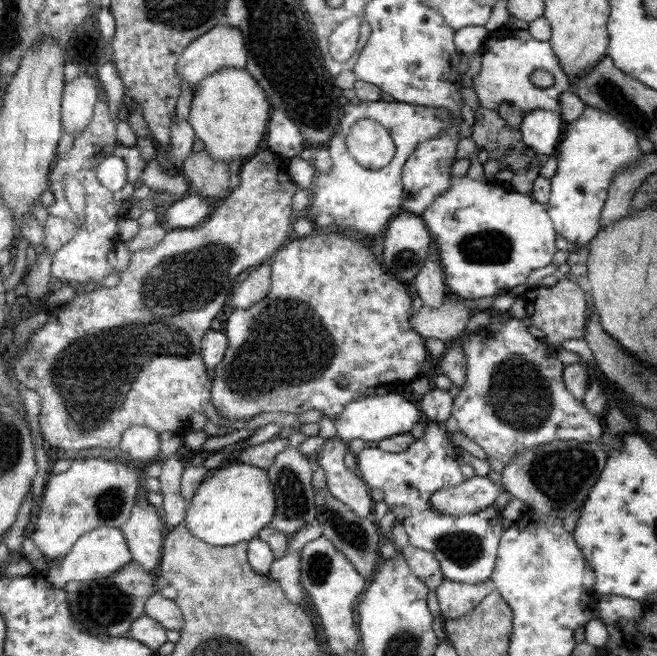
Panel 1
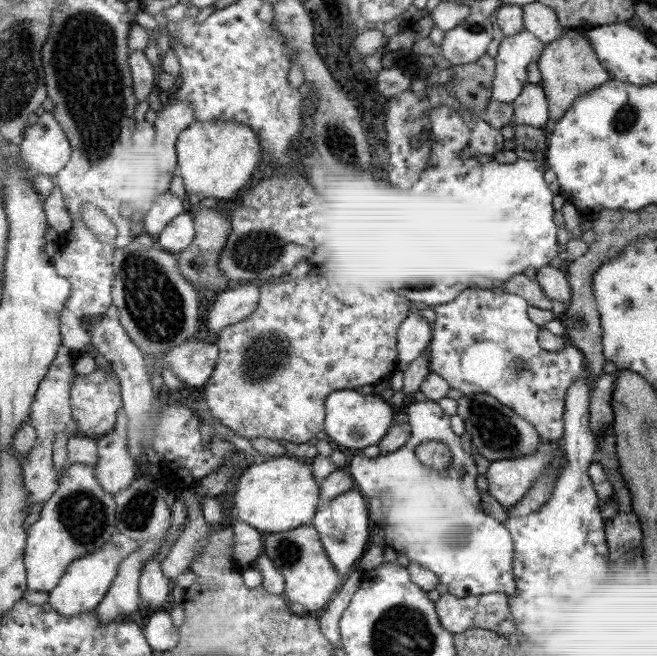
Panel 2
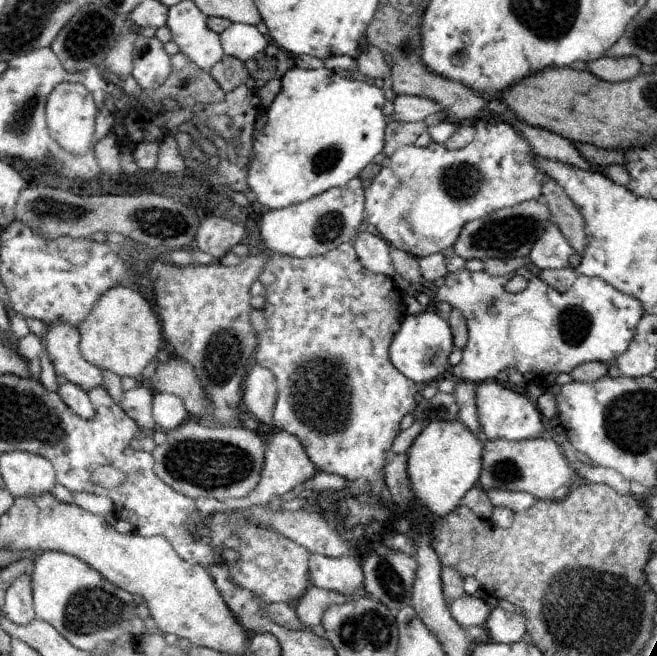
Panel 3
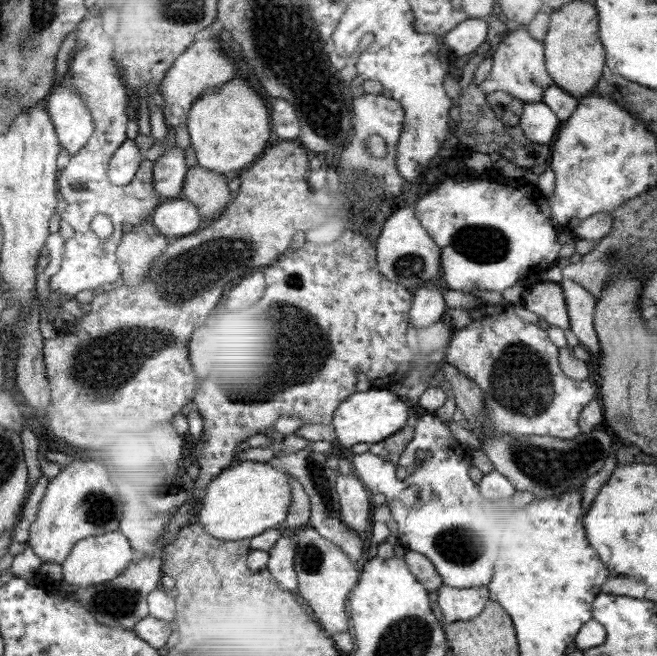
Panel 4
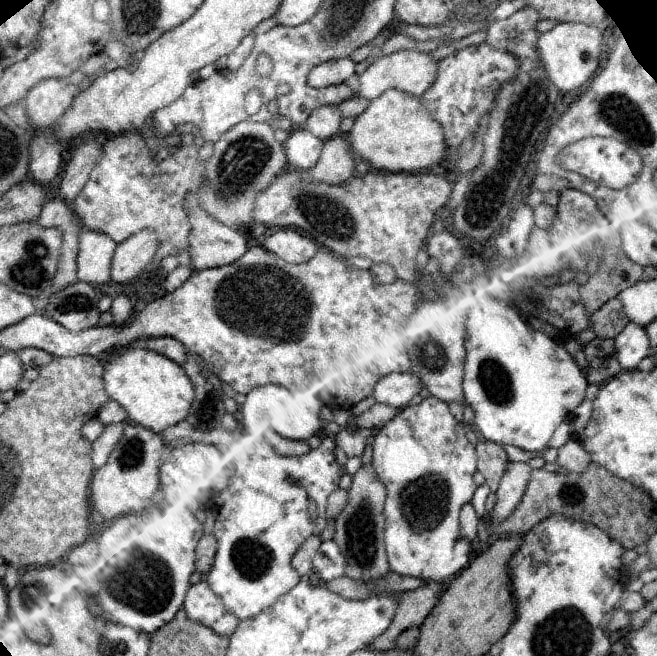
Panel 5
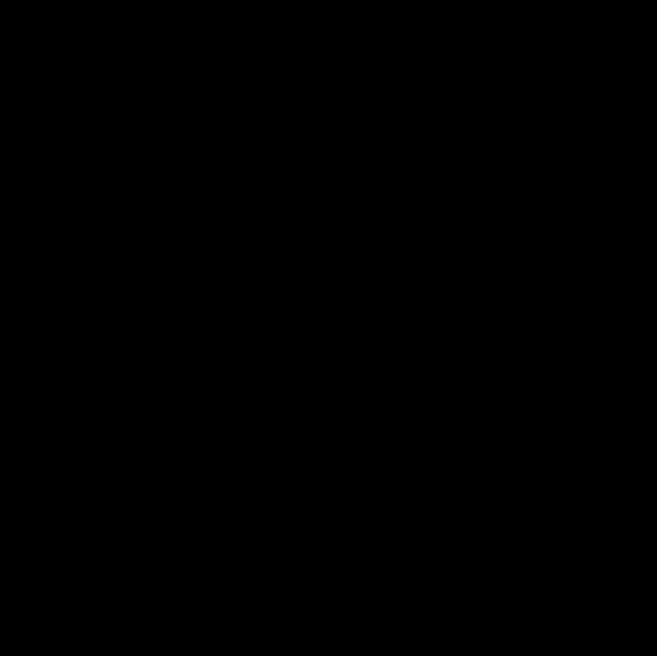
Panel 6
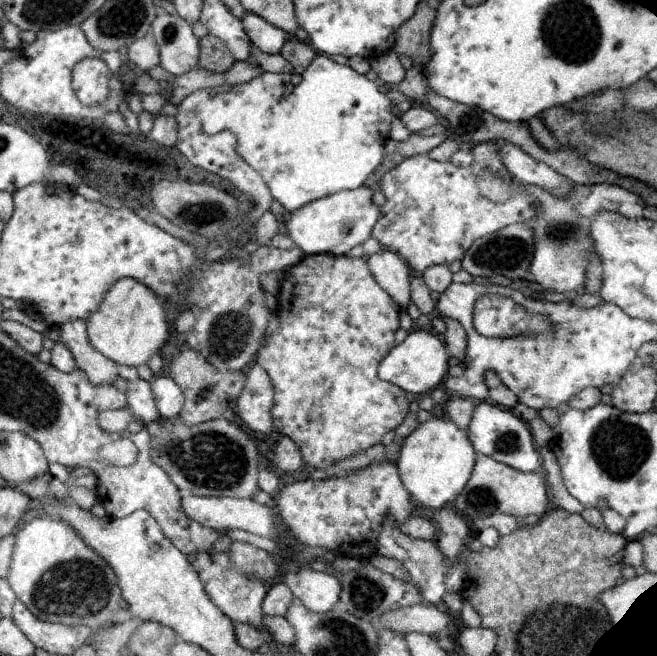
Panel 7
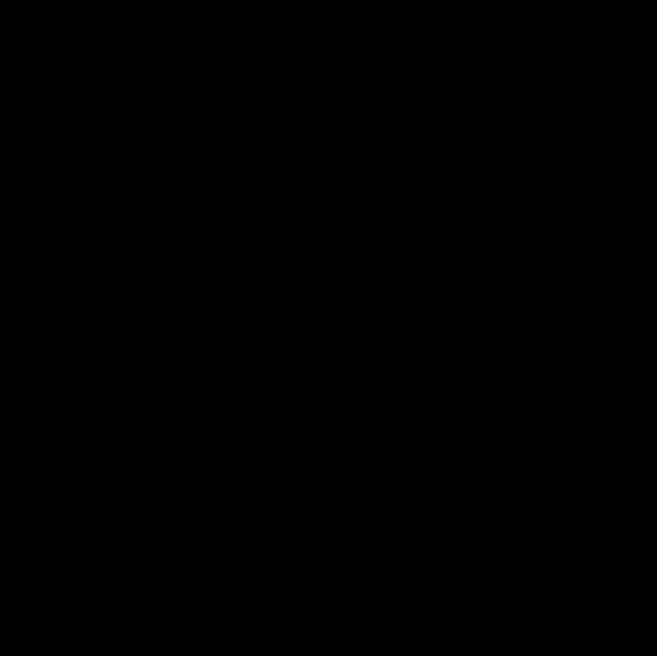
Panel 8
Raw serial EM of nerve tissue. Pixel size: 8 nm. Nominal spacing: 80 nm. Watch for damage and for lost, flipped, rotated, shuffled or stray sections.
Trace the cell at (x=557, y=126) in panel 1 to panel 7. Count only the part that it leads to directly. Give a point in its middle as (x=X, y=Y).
(x=261, y=33)

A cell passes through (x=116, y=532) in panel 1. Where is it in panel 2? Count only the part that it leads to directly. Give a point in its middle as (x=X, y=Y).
(x=87, y=582)

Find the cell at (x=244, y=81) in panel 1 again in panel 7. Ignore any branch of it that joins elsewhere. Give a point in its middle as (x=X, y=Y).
(x=129, y=325)

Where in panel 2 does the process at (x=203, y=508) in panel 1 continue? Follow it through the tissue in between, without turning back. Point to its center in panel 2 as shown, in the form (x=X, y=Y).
(x=279, y=495)

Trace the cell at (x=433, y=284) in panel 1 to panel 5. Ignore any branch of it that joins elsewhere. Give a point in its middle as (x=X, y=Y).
(x=397, y=391)

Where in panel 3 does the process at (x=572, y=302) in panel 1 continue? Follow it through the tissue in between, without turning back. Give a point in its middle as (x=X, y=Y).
(x=397, y=135)

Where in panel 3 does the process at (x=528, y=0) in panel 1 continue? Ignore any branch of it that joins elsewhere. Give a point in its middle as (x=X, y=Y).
(x=152, y=13)

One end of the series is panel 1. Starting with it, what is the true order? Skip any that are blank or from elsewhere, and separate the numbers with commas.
1, 4, 5, 3, 2, 7

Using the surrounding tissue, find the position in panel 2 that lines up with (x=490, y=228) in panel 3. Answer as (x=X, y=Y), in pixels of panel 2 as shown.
(x=496, y=417)

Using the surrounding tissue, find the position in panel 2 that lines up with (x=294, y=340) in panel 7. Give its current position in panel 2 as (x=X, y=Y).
(x=299, y=307)

